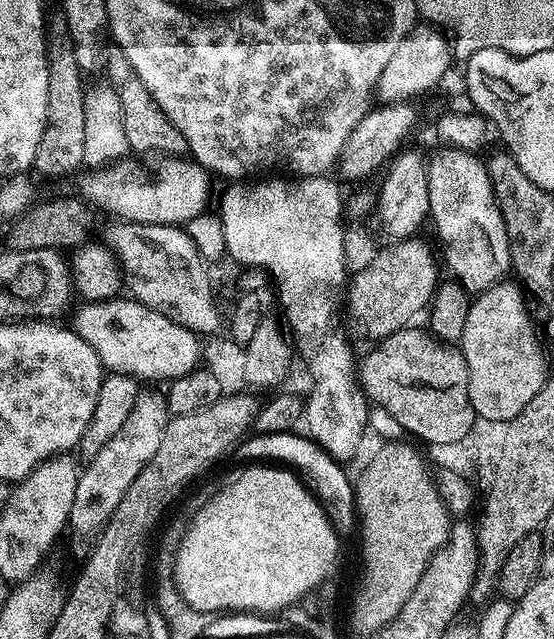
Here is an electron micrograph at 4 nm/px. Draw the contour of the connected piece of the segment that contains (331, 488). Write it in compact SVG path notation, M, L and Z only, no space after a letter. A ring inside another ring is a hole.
M284 431L251 435L235 447L234 455L236 454L240 460L246 460L245 462L273 462L286 465L301 475L306 474L313 481L310 481L310 489L323 508L332 530L337 537L344 538L351 531L353 533L358 524L353 481L344 472L345 467L326 453L310 436L304 434L300 436L296 433Z

